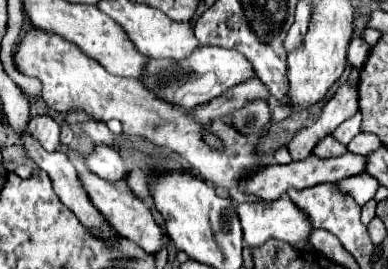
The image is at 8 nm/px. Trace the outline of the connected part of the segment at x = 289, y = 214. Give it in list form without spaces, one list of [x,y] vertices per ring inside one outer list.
[[[282,195],[276,201],[260,201],[260,203],[242,203],[238,205],[238,215],[240,215],[240,223],[244,229],[244,241],[250,247],[258,247],[262,245],[266,239],[274,237],[274,239],[282,239],[286,243],[290,243],[294,249],[304,249],[310,243],[310,233],[314,227],[310,227],[310,219],[306,219],[306,215],[292,203],[292,199],[288,195]]]

